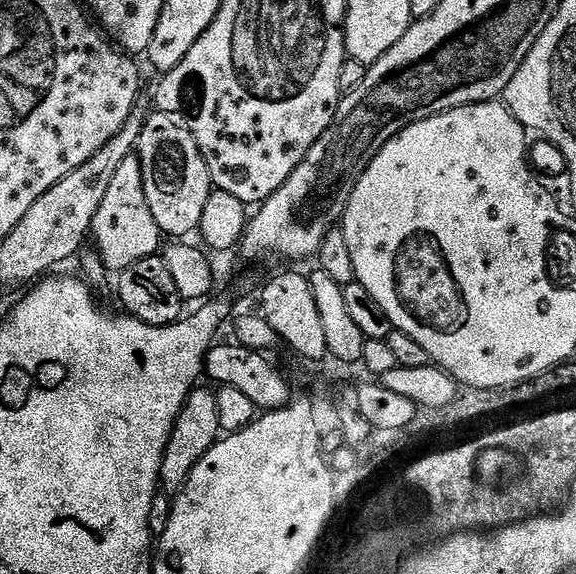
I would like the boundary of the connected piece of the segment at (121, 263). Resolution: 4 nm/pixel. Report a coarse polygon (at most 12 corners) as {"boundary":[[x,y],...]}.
{"boundary":[[136,153],[115,171],[91,242],[106,271],[162,249]]}

